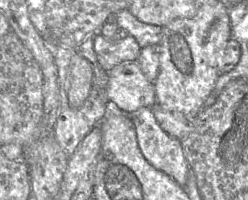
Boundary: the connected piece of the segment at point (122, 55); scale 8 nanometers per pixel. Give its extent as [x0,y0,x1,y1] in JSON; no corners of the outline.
[93,34,141,71]

